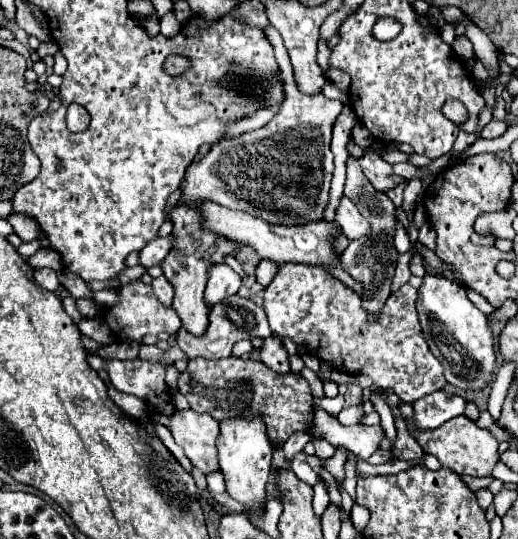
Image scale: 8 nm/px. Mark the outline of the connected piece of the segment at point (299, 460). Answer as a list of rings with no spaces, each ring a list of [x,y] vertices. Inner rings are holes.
[[[297,454],[291,461],[291,467],[300,480],[314,487],[318,481],[318,477],[313,469],[305,462],[306,458],[306,454]]]

